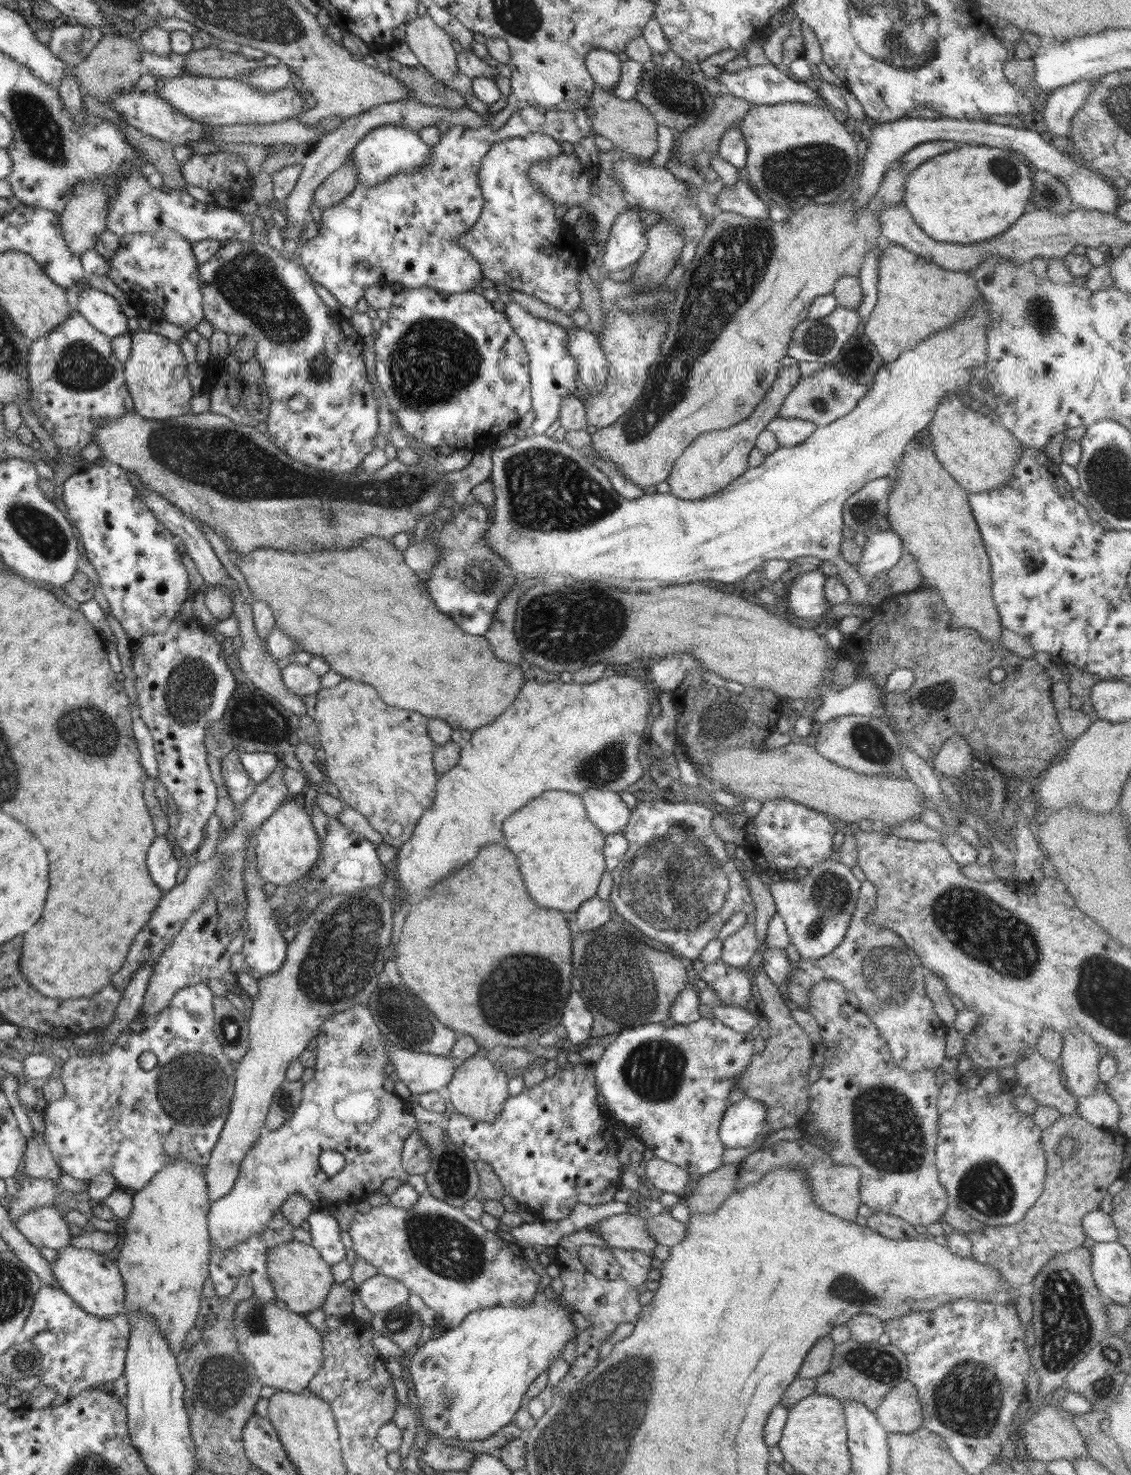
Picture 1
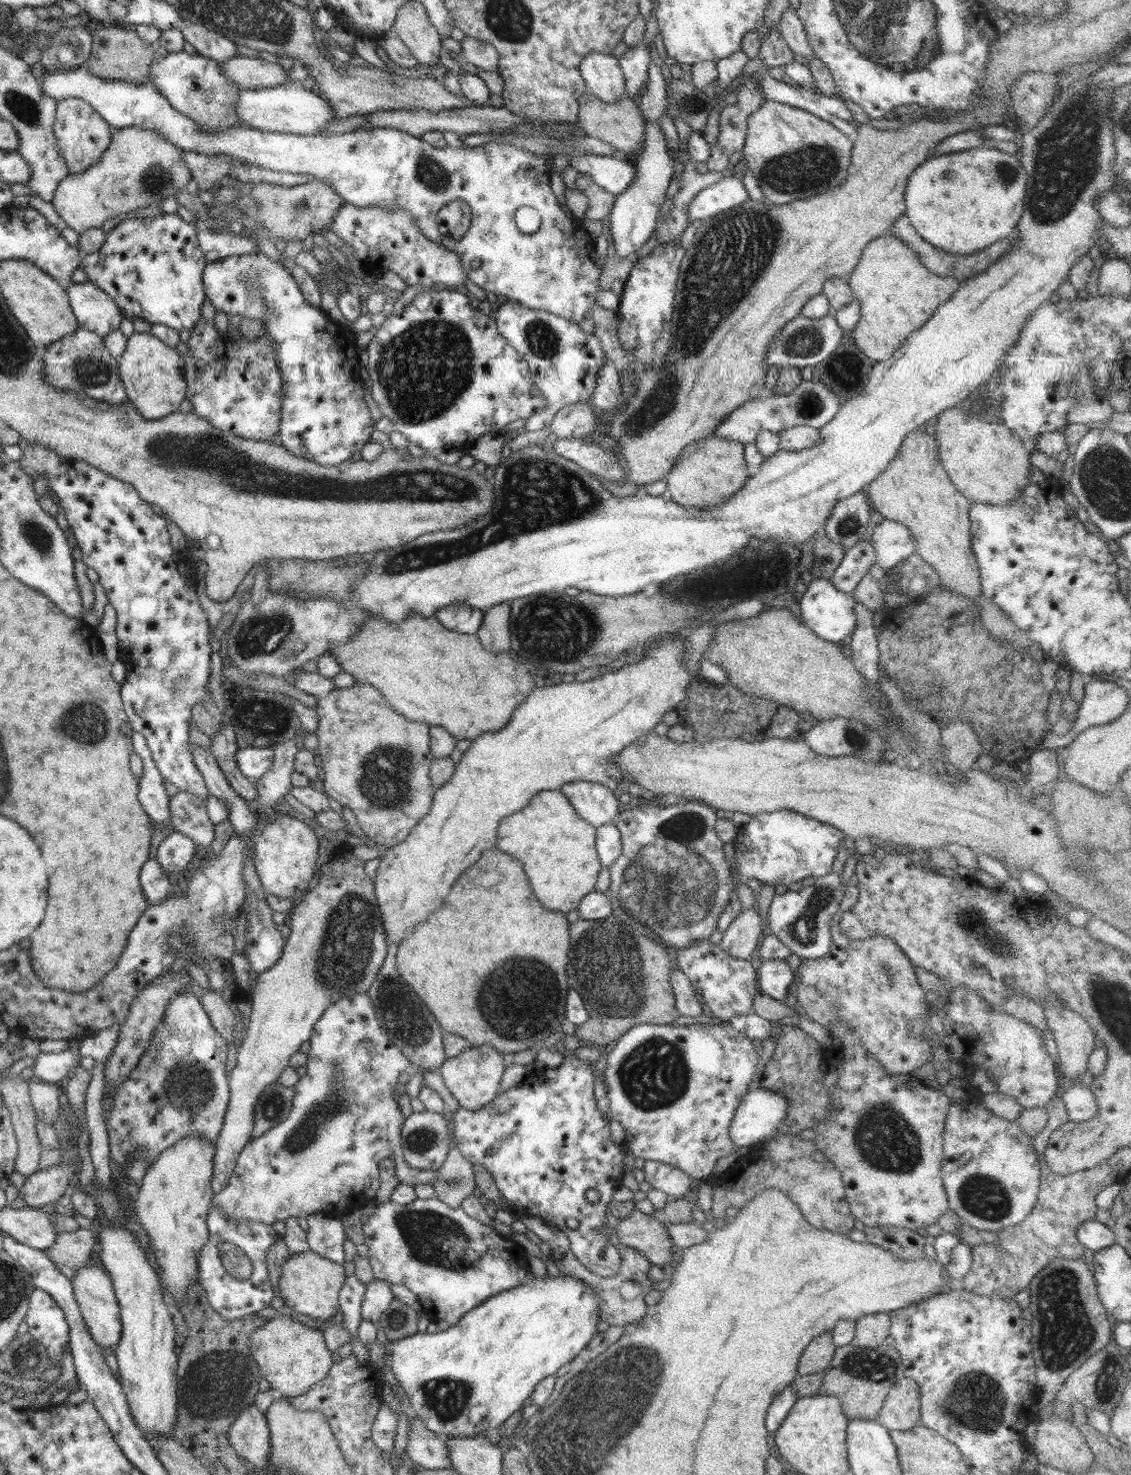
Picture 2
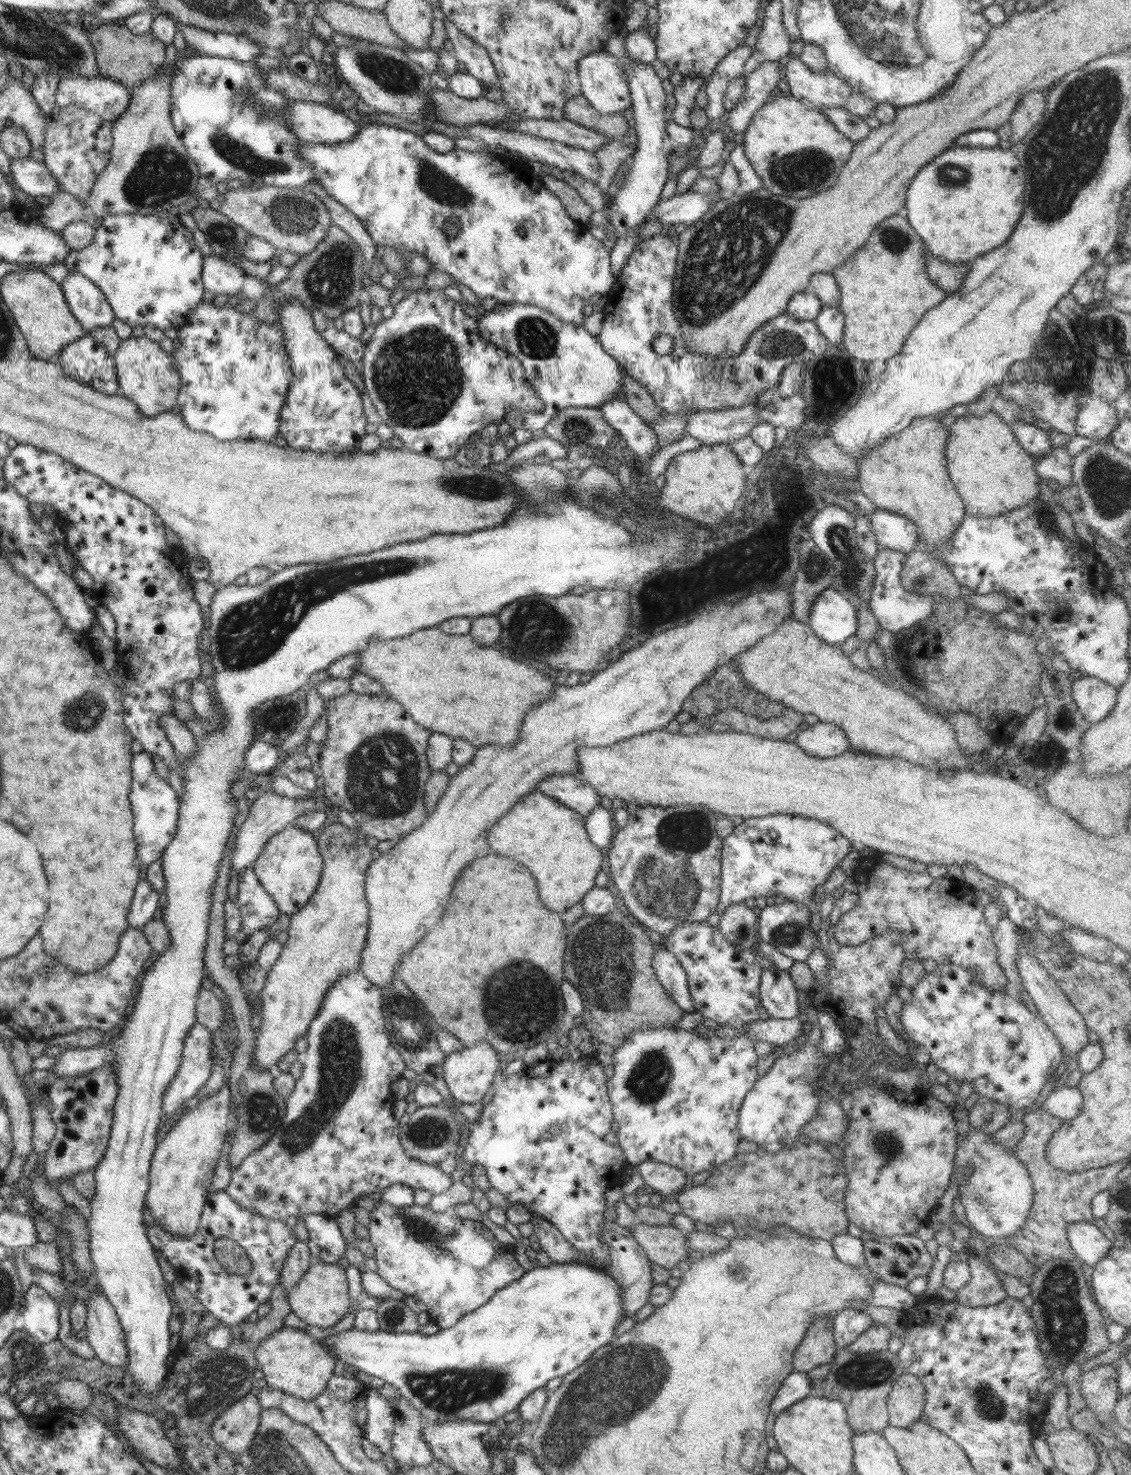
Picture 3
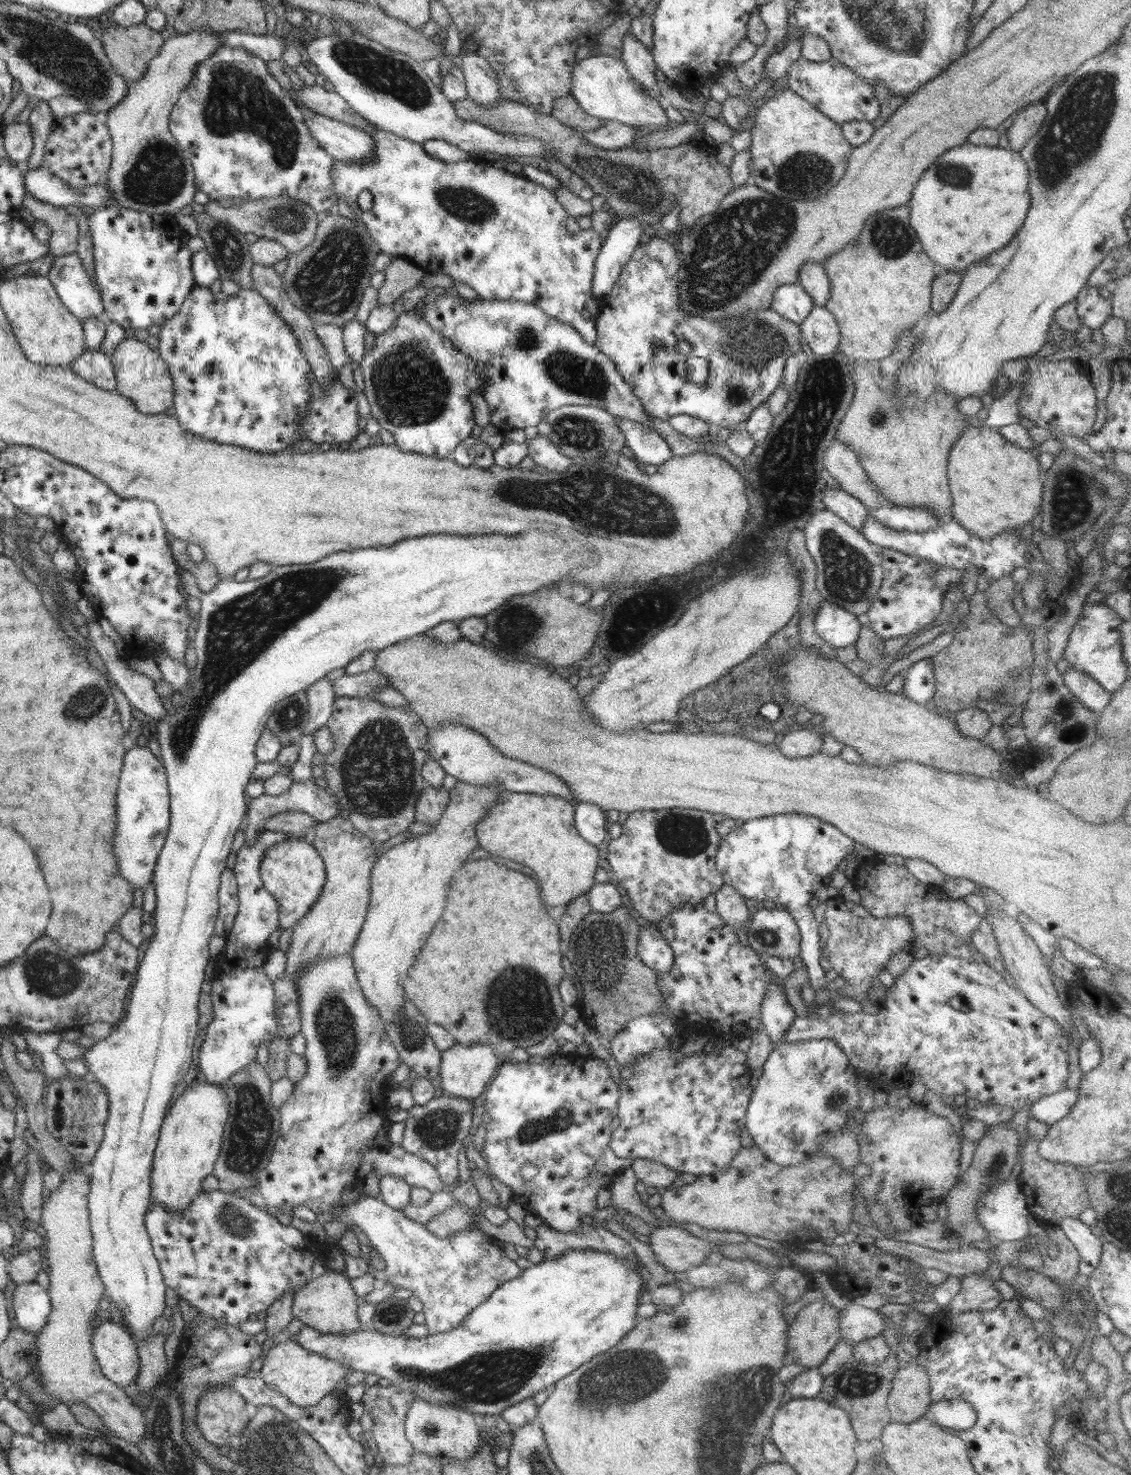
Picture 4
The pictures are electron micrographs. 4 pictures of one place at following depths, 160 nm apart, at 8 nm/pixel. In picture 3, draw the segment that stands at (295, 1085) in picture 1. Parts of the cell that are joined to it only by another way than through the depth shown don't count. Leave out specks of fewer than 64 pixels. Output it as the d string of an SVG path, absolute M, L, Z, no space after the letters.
M230 841L229 844L230 846L228 846L227 842L227 847L225 848L224 856L219 866L215 886L213 886L212 889L212 906L210 916L208 918L208 938L207 945L204 949L205 955L203 956L203 964L207 975L207 981L213 982L220 986L220 988L224 991L224 994L226 994L226 996L229 998L229 1004L231 1005L231 1010L234 1015L233 1019L235 1020L235 1028L233 1031L237 1035L237 1047L234 1049L232 1055L233 1061L231 1062L231 1067L229 1069L230 1077L226 1078L226 1081L229 1082L229 1087L231 1090L230 1105L233 1104L235 1109L233 1111L230 1110L230 1128L225 1142L230 1143L230 1165L232 1165L232 1168L237 1168L240 1166L240 1164L244 1163L244 1158L252 1154L252 1151L260 1149L260 1146L268 1143L270 1138L276 1134L276 1132L280 1129L280 1126L283 1124L285 1118L285 1108L287 1106L284 1103L284 1098L281 1097L273 1087L274 1074L259 1069L253 1061L253 1050L257 1033L255 1033L252 1027L250 1027L251 1011L249 1002L246 1001L245 993L243 992L240 979L238 978L238 973L234 972L229 966L226 966L226 963L224 962L225 954L222 952L222 948L223 946L226 946L227 940L225 938L224 930L226 917L224 917L223 906L225 900L228 898L227 892L228 884L230 884L230 868L233 867L231 860L233 855L232 846L234 841Z

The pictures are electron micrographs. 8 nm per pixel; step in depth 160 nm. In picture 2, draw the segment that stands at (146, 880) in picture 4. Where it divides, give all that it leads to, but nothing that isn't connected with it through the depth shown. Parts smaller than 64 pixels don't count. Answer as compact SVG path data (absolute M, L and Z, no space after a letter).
M134 732L131 736L133 740L133 749L136 752L143 762L144 773L142 778L140 778L139 782L139 791L137 794L138 800L144 809L144 812L148 815L148 818L153 823L153 831L154 824L168 824L171 823L171 812L170 812L170 795L166 793L166 789L164 788L163 778L160 775L158 769L156 769L156 765L154 759L151 757L151 752L149 751L149 746L147 745L146 739L140 733Z

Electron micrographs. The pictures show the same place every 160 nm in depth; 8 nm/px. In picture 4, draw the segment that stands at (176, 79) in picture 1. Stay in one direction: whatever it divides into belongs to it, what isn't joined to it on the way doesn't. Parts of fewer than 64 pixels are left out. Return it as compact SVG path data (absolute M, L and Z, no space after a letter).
M315 112L306 124L313 138L333 161L362 163L372 159L375 142L367 132Z

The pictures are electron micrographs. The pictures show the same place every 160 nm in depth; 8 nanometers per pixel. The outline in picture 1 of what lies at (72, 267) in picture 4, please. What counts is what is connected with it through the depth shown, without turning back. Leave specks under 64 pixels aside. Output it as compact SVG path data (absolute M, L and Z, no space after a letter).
M82 290L78 294L77 311L98 332L105 334L108 338L131 333L128 328L129 318L122 312L118 302L106 292L92 290Z

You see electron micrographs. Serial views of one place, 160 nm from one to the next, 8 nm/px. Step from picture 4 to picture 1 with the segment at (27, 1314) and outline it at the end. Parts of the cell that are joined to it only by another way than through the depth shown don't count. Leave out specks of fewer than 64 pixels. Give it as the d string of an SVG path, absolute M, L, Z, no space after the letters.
M42 1284L25 1320L22 1337L27 1338L40 1351L41 1369L37 1374L41 1380L40 1384L50 1386L57 1396L63 1396L68 1400L78 1396L83 1390L110 1385L123 1375L130 1329L127 1310L122 1310L112 1318L98 1318L80 1308L58 1286Z

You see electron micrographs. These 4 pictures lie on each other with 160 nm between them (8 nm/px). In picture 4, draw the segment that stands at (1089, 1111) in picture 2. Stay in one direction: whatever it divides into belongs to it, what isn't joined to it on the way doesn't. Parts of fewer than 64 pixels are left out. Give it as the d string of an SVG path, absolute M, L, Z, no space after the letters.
M1064 1089L1040 1098L1030 1108L1029 1117L1046 1125L1054 1125L1068 1116L1073 1104L1078 1100L1077 1089Z

